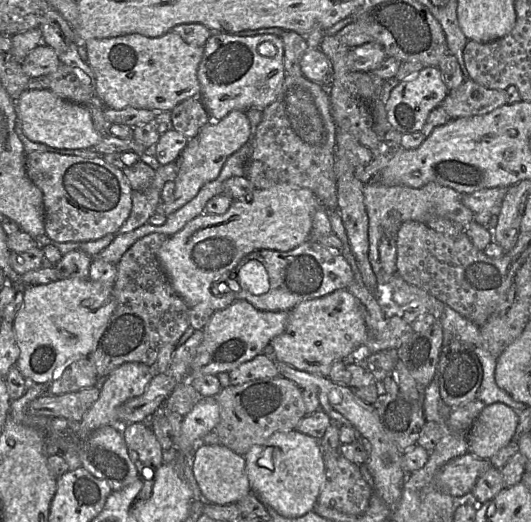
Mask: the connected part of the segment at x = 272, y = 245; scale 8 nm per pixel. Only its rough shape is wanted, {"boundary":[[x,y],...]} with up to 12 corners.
{"boundary":[[280,183],[202,213],[159,260],[187,306],[234,303],[215,285],[249,254],[290,251],[321,204]]}

